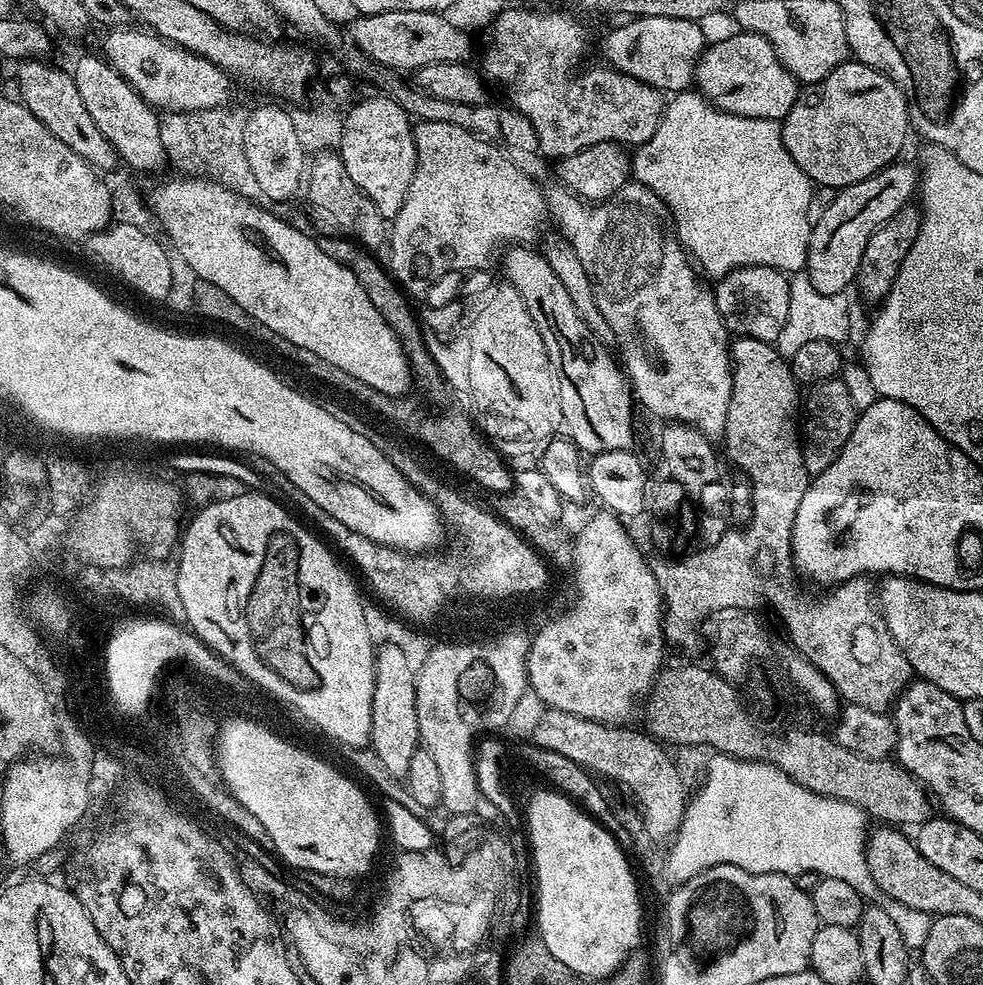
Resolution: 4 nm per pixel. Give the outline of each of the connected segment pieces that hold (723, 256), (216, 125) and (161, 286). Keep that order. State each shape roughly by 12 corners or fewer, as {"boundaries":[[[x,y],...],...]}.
{"boundaries":[[[699,91],[631,157],[705,277],[808,262],[775,120]],[[232,106],[161,123],[164,155],[234,194],[256,188]],[[113,223],[86,245],[130,287],[167,301],[172,260],[141,225]]]}

